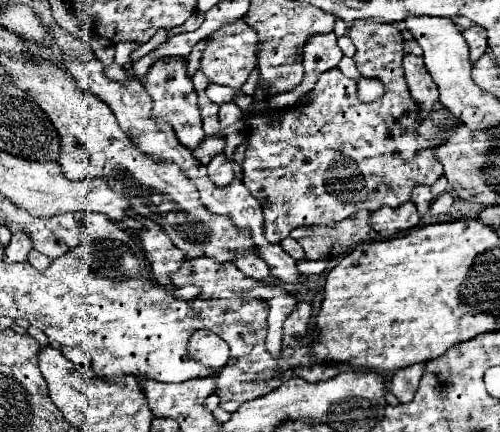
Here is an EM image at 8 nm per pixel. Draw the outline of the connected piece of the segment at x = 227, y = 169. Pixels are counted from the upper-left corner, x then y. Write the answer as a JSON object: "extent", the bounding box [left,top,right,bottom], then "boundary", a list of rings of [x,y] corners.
{"extent":[206,154,234,186],"boundary":[[[216,154],[206,168],[208,168],[208,176],[210,176],[212,182],[216,182],[218,186],[226,186],[226,184],[234,178],[234,170],[232,170],[226,154]]]}

